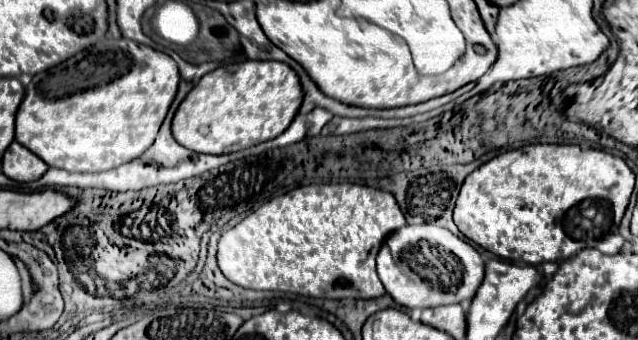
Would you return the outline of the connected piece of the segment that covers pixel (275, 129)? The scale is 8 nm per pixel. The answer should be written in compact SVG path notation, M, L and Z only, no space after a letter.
M242 61L206 73L178 105L172 135L196 153L232 153L278 137L302 103L298 75L280 61Z

